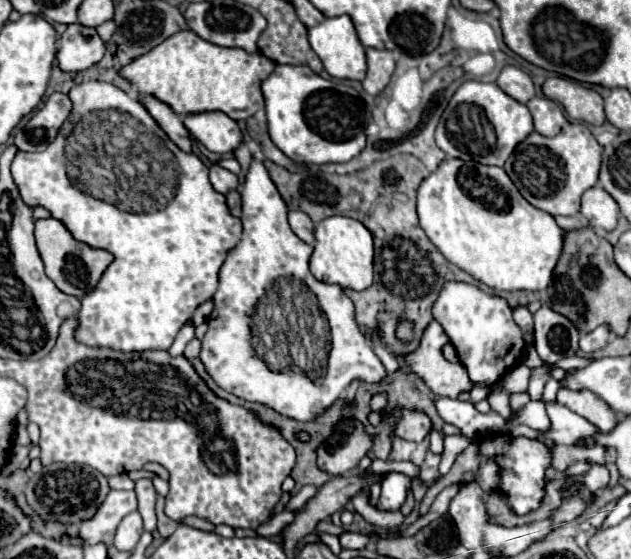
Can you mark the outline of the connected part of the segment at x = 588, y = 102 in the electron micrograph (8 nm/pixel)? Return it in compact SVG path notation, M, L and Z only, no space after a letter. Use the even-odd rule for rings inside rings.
M548 77L542 85L542 91L548 99L564 105L568 117L576 121L584 121L590 125L602 125L606 121L602 97L578 81L570 81L564 77Z

